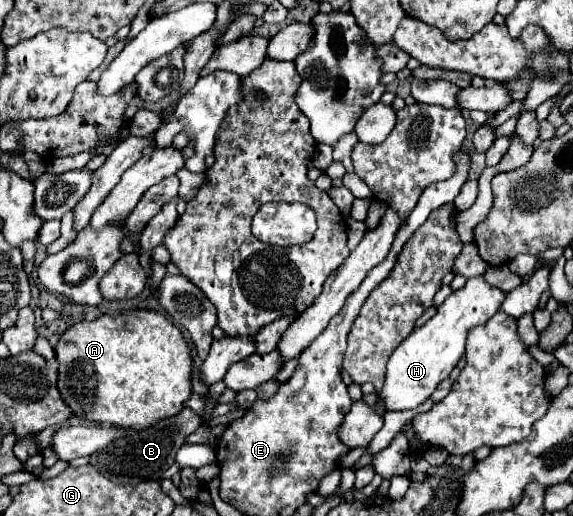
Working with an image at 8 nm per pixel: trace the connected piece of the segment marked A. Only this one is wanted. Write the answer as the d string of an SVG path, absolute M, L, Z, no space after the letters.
M131 310L119 316L99 316L91 322L77 322L59 338L55 358L59 362L57 388L61 398L71 408L73 416L87 422L143 430L167 416L179 414L191 396L191 350L181 330L169 318L153 310Z

